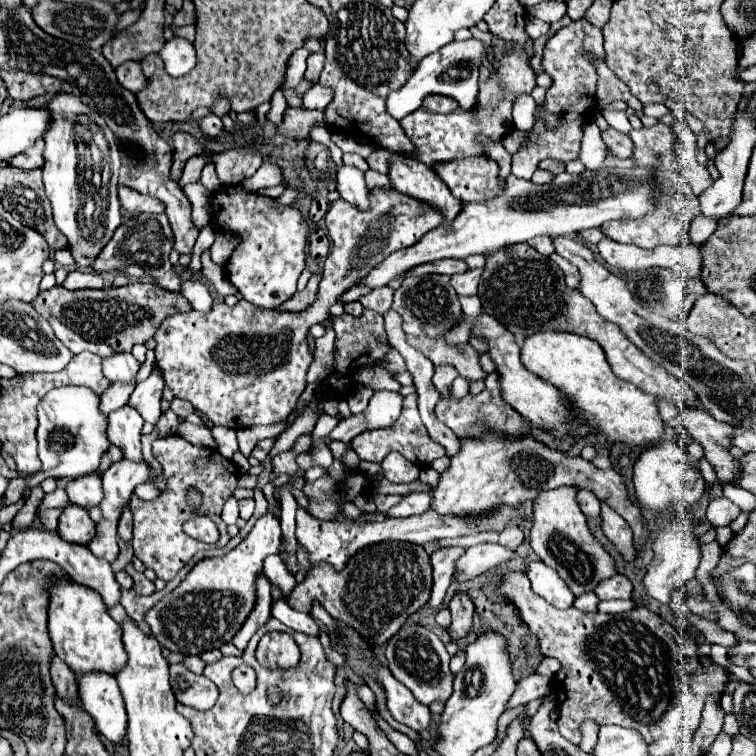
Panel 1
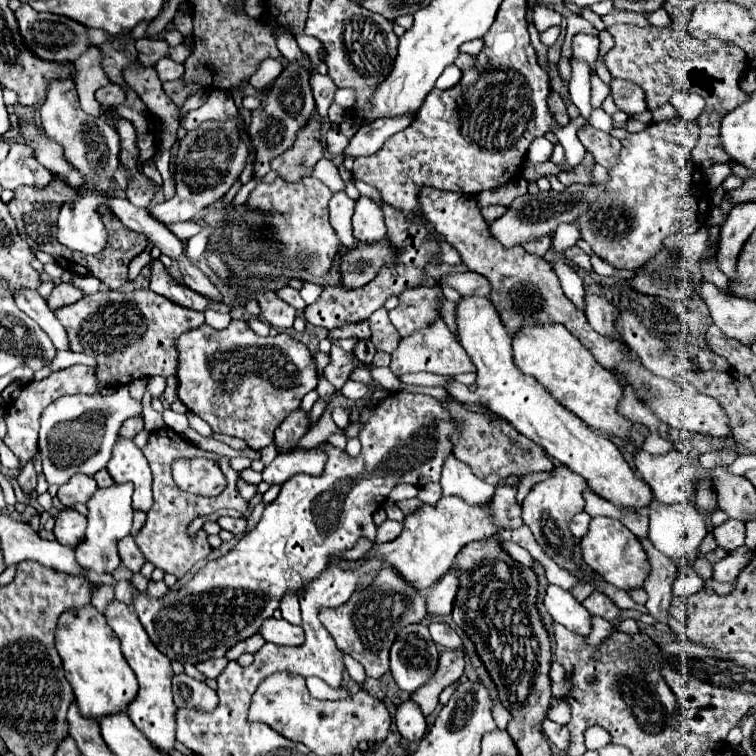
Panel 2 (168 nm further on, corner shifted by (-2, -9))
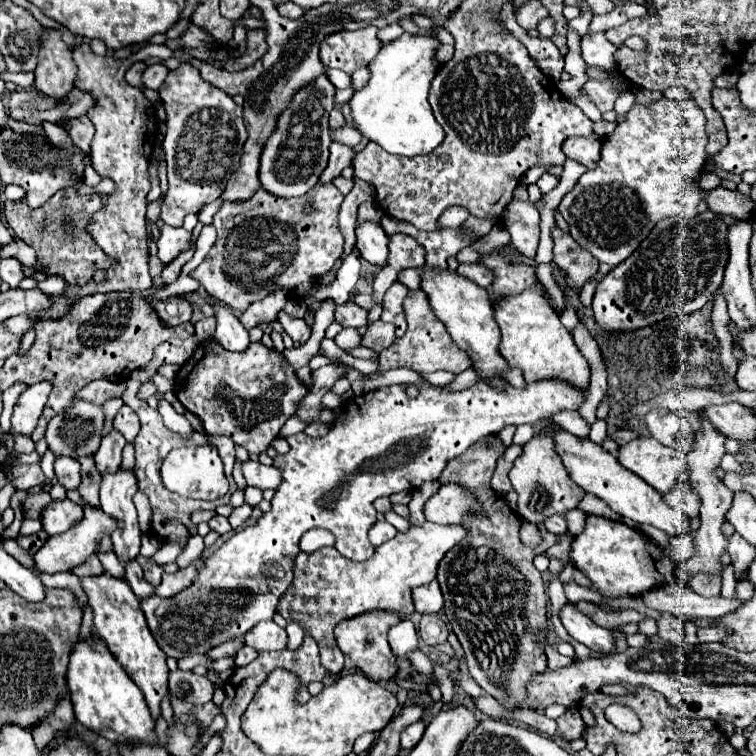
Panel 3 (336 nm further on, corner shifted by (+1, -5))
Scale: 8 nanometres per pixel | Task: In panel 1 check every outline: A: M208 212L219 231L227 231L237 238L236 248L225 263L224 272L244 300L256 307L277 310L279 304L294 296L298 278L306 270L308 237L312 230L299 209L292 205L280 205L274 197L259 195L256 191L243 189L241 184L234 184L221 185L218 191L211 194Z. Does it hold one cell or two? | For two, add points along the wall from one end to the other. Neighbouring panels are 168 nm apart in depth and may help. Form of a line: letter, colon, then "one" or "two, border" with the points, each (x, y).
A: one

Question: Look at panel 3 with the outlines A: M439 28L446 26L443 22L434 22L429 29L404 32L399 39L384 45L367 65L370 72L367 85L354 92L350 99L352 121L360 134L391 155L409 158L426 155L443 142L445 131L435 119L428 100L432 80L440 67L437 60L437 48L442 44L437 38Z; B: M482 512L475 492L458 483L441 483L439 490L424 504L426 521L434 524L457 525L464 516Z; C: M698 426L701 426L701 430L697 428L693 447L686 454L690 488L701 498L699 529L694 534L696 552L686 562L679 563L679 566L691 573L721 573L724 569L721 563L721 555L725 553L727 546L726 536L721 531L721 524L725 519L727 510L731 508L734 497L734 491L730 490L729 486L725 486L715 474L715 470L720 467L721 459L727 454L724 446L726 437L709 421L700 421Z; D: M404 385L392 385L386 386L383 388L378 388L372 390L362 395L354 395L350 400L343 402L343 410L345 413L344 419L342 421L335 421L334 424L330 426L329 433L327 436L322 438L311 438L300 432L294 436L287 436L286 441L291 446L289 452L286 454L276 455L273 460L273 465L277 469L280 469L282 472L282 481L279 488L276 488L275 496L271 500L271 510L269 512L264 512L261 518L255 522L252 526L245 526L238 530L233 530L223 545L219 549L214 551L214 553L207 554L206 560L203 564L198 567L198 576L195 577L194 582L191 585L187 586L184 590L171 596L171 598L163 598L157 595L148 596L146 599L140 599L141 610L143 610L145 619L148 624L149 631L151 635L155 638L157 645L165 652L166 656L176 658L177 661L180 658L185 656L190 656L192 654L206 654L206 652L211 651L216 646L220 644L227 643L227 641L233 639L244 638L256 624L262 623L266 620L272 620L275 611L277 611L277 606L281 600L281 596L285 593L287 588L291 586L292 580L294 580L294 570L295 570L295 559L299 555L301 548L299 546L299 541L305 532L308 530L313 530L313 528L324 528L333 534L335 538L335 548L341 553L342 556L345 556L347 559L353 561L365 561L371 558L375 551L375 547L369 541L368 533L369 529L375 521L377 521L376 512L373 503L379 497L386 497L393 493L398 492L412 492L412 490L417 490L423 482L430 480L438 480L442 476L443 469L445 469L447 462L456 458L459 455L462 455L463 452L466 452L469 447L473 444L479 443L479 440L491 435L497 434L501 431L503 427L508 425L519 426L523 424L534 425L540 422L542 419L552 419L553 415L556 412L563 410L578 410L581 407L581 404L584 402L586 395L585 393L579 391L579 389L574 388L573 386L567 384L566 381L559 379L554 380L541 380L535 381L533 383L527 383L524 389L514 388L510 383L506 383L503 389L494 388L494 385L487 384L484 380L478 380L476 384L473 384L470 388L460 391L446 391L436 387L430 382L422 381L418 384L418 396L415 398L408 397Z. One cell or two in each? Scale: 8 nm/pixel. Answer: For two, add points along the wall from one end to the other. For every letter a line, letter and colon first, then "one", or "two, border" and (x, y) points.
A: one
B: one
C: one
D: one

